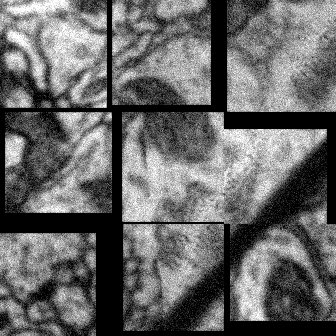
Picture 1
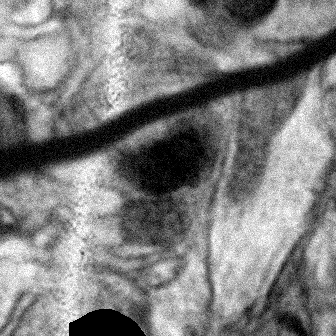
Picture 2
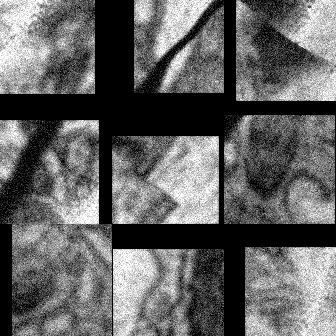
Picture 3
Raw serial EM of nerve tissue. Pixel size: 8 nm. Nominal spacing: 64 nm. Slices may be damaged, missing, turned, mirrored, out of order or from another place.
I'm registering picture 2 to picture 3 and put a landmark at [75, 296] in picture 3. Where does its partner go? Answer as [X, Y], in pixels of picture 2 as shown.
[85, 75]

